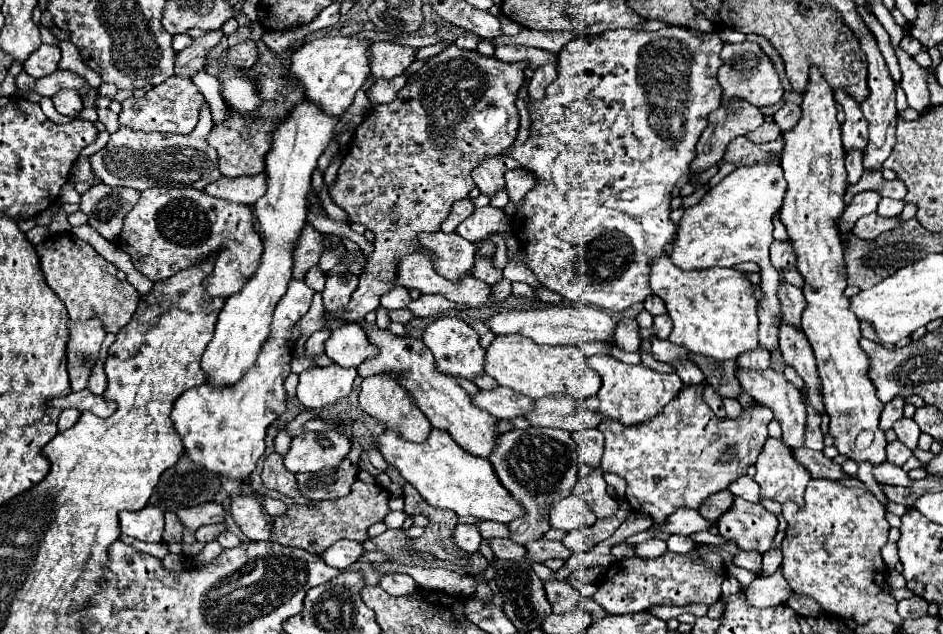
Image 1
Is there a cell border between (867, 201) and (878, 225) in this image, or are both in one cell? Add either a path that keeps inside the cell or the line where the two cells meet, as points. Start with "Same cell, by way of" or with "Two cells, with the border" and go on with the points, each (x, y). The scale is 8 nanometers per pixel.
Two cells, with the border (849, 233), (851, 232), (853, 225), (855, 225), (855, 223), (861, 217), (877, 212)

